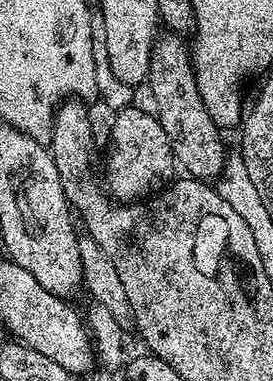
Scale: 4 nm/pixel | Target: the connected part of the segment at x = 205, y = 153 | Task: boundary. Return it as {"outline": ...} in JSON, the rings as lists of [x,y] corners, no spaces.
{"outline":[[[163,32],[156,37],[145,86],[151,89],[151,98],[155,101],[153,113],[161,128],[165,128],[165,136],[169,136],[176,163],[182,169],[184,166],[187,169],[184,171],[192,178],[214,179],[220,173],[225,157],[223,142],[219,139],[221,130],[215,125],[213,116],[209,116],[201,92],[197,92],[189,48],[180,35]]]}

